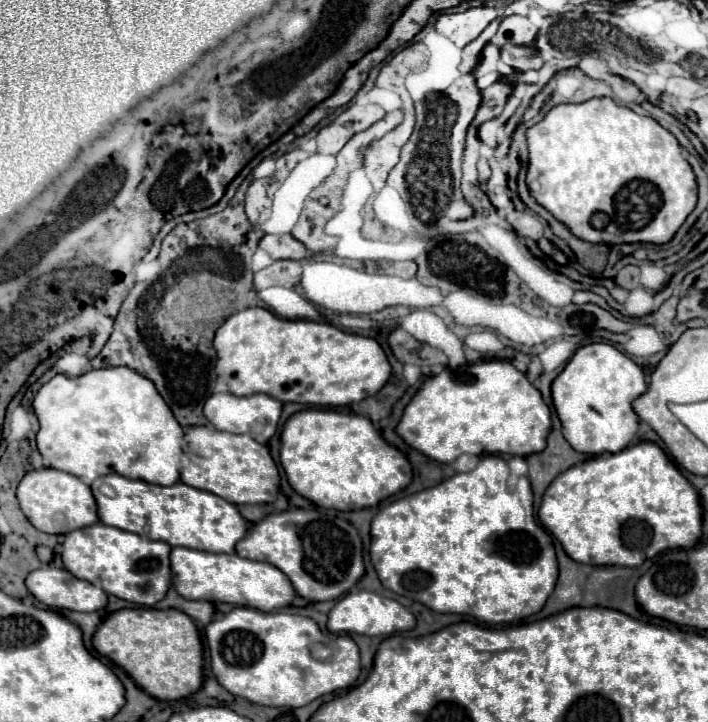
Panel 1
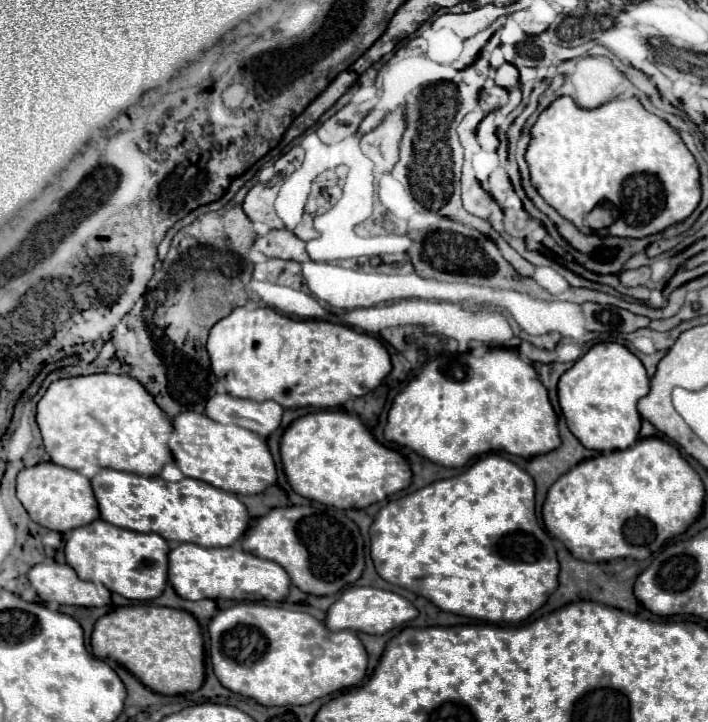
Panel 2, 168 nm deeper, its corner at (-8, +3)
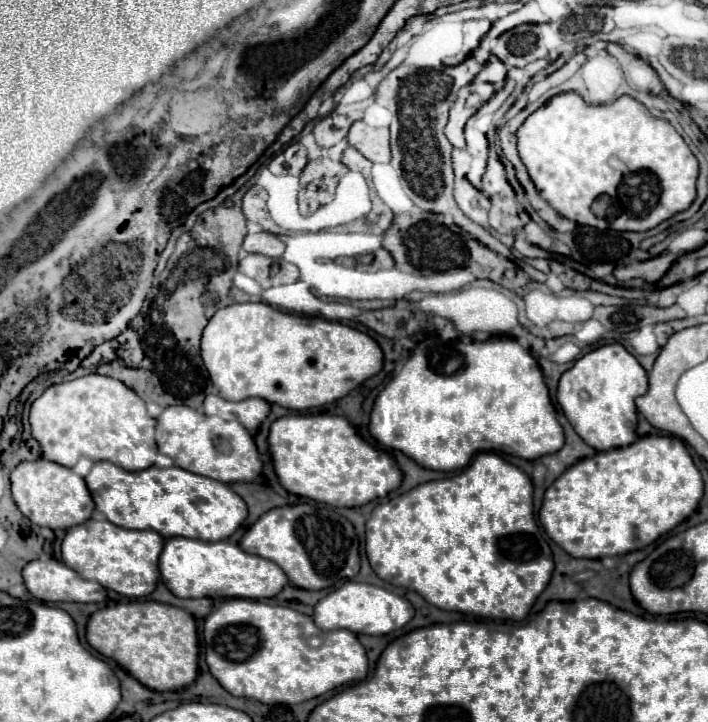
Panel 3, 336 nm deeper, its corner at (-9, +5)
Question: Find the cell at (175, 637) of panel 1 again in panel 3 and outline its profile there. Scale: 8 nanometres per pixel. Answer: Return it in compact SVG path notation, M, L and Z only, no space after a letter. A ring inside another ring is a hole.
M128 601L98 609L86 625L92 649L122 665L134 679L152 691L188 687L198 675L198 633L194 617L174 605L158 601Z

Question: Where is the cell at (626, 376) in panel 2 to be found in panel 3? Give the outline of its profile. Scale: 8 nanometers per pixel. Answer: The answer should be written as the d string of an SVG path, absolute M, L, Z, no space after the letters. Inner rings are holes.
M620 343L602 345L578 359L558 383L558 403L574 431L596 451L610 451L630 445L636 439L634 399L648 391L648 377L642 365Z

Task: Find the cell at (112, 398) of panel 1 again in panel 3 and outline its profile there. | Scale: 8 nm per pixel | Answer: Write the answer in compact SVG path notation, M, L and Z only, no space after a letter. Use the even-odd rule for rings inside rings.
M86 375L48 387L30 407L32 437L42 447L42 457L64 467L74 467L80 457L110 461L126 471L154 465L156 419L146 413L144 401L118 379Z

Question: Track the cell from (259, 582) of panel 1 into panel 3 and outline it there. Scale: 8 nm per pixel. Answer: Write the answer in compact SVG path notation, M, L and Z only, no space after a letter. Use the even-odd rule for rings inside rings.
M172 537L166 541L164 551L160 555L160 579L176 597L244 597L244 599L268 599L282 591L286 585L284 571L262 559L258 555L250 555L242 551L238 545L228 541L206 543L200 539Z

